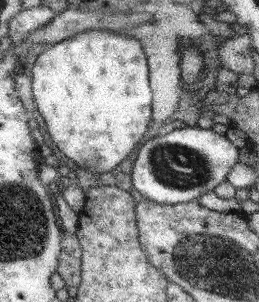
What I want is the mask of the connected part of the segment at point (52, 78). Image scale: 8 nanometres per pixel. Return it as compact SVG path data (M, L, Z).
M88 30L46 50L33 65L33 96L53 144L90 174L114 171L138 147L148 127L155 125L150 75L142 43L129 35Z

